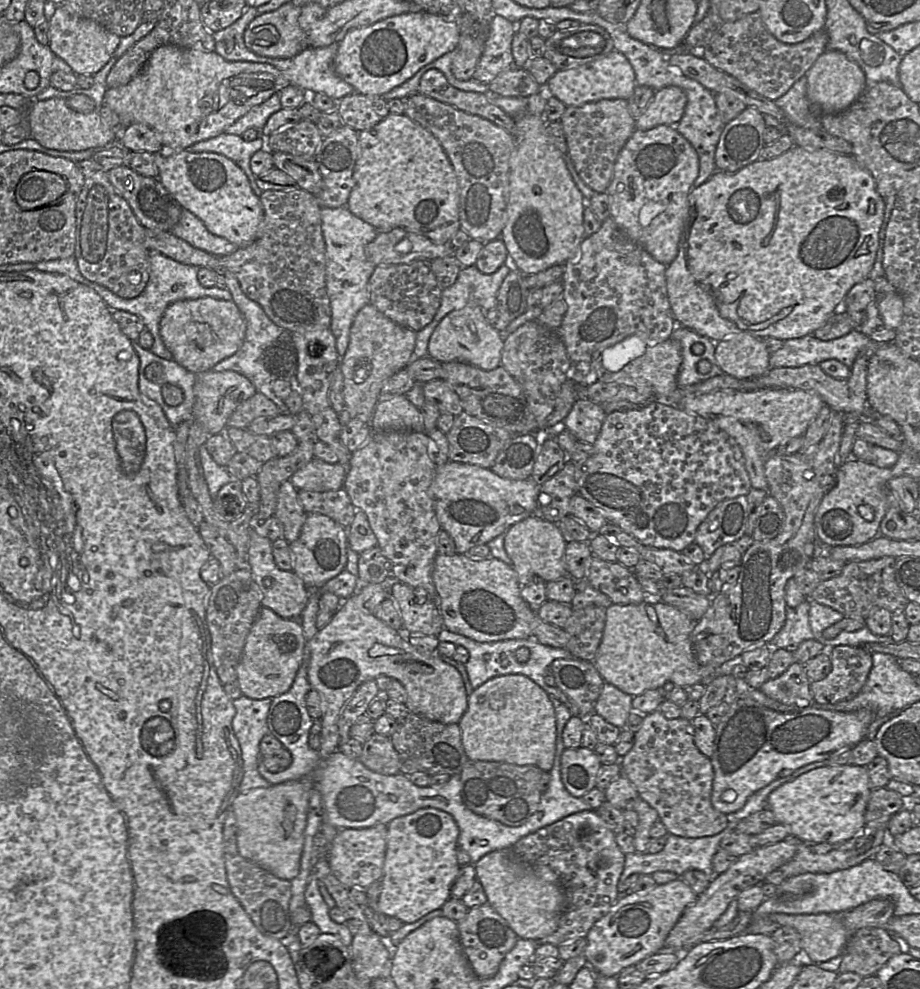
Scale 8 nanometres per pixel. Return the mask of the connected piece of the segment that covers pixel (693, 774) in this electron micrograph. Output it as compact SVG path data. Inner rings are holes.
M658 710L644 715L639 730L634 734L634 745L620 759L620 766L621 774L636 788L639 797L657 811L668 834L702 838L717 835L729 825L727 815L717 811L711 803L714 770L711 759L703 755L695 745L691 721L682 717L667 719Z

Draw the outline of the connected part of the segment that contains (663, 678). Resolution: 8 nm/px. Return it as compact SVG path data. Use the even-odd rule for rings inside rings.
M649 599L640 604L611 604L606 608L606 621L601 643L593 660L594 666L605 683L609 683L631 696L638 696L650 689L662 687L672 682L680 687L693 684L708 685L714 678L731 675L737 663L742 663L740 656L726 661L719 667L702 666L698 663L692 649L690 635L696 621L677 608L658 599Z

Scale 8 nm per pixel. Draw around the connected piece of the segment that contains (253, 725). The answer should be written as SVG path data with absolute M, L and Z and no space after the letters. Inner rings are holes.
M245 695L233 700L235 715L232 728L239 742L243 762L239 792L272 785L258 771L260 741L269 733L267 715L271 702L272 698L251 699Z

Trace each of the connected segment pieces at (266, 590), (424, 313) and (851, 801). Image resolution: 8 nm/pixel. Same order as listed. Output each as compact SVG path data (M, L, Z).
M257 524L250 529L249 547L245 566L250 570L252 577L259 586L262 594L261 605L274 611L284 619L297 619L307 605L310 590L294 571L284 571L278 568L272 554L272 542L257 533Z
M432 260L377 265L369 279L370 303L393 322L415 332L428 325L437 313L442 289L432 270Z
M853 764L824 766L811 770L771 792L766 808L773 812L777 824L790 828L791 838L805 844L835 844L849 840L861 832L866 824L864 815L871 792L866 766Z

